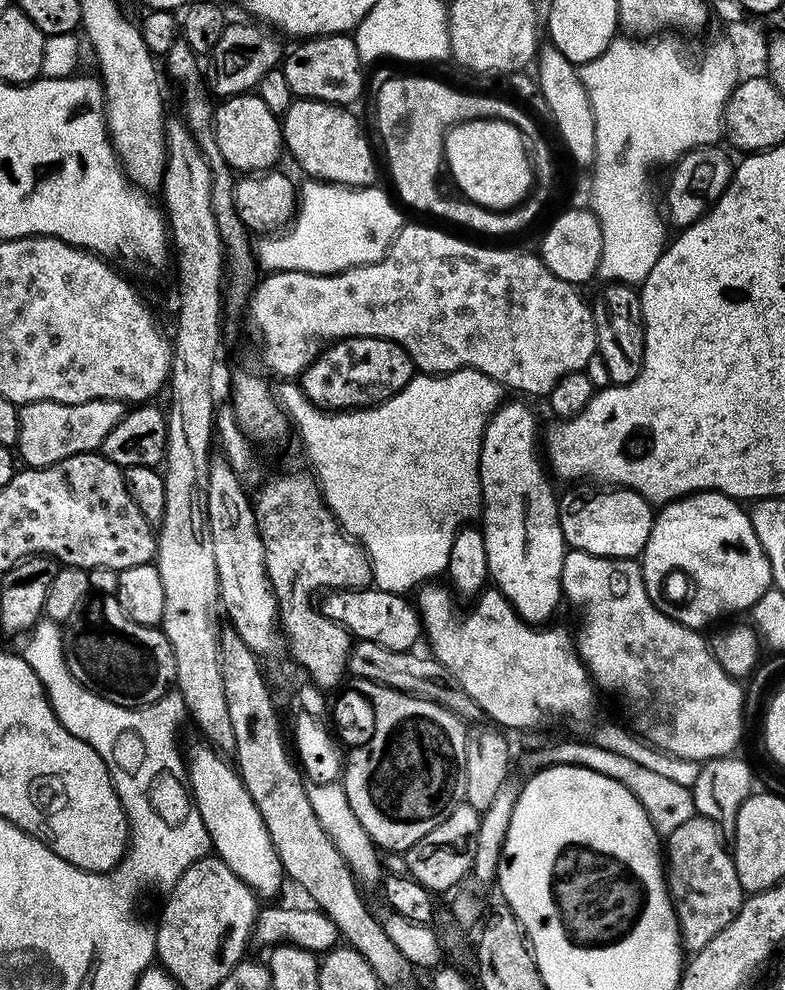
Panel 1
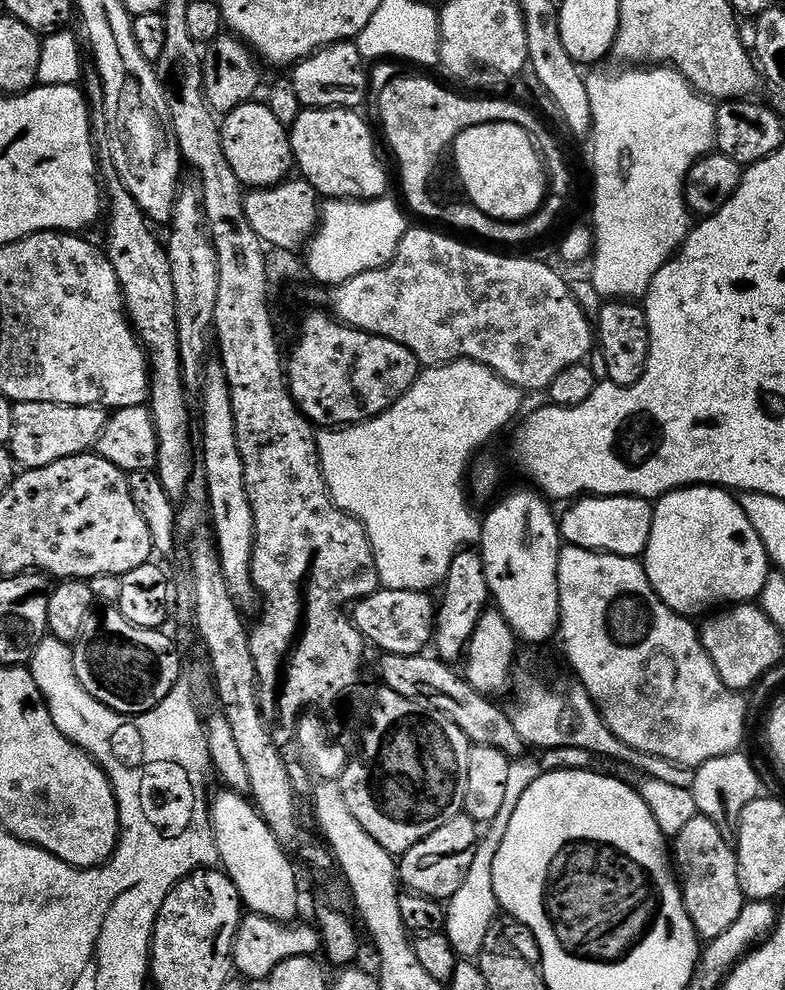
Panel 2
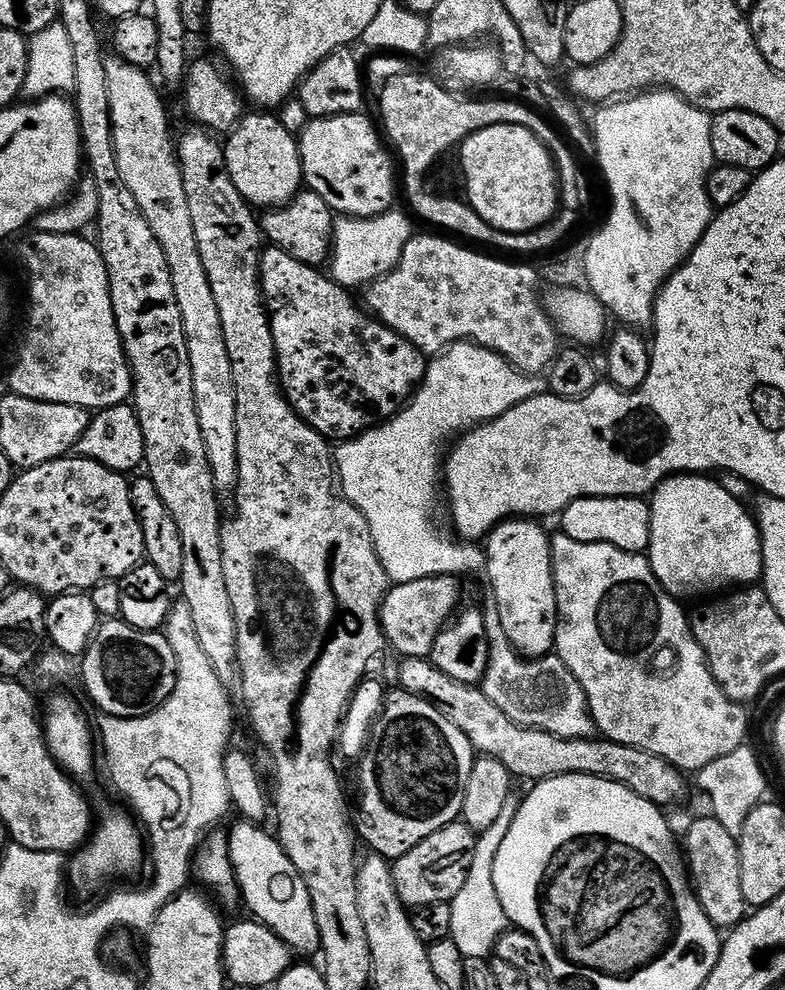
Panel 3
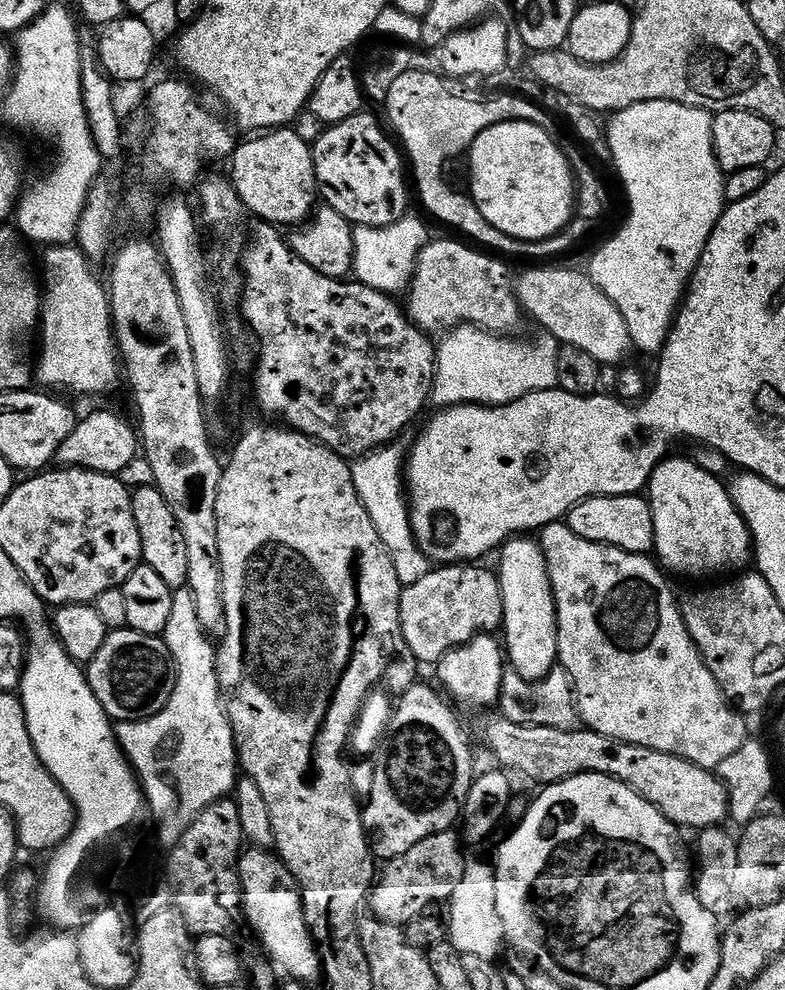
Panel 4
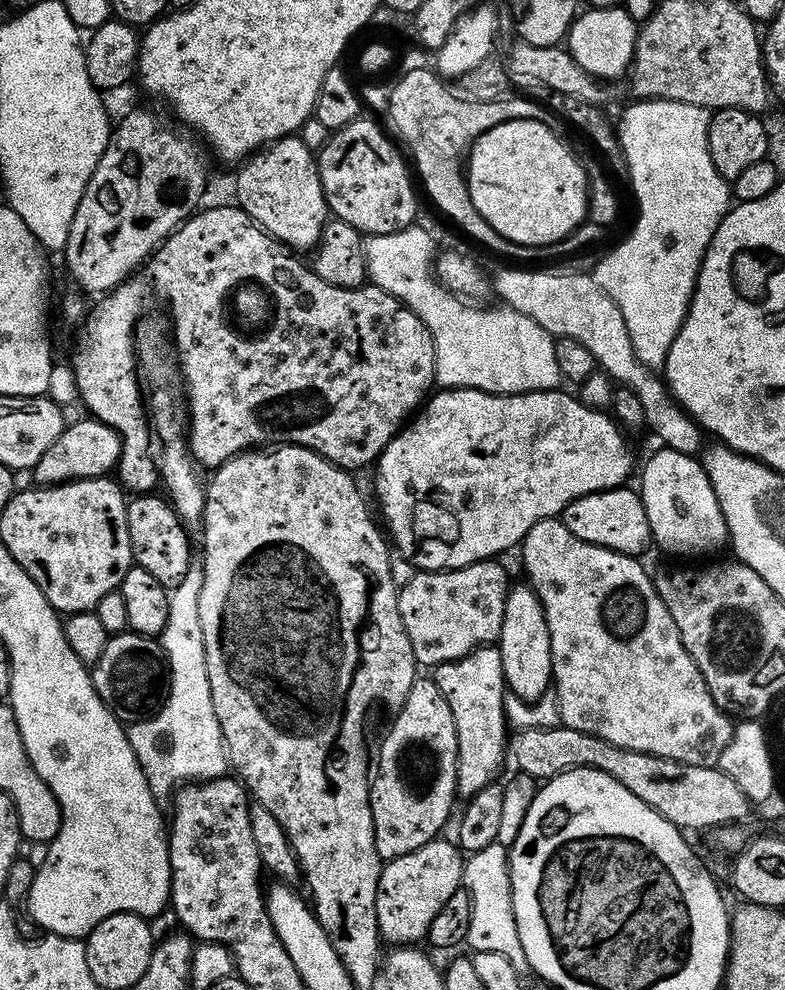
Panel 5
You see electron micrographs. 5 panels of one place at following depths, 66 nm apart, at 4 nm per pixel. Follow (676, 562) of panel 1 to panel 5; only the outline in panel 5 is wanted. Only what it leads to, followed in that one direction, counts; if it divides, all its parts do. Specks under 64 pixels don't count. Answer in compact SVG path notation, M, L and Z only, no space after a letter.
M665 446L644 464L640 472L640 501L650 522L655 547L677 552L680 556L704 556L716 552L729 543L730 537L722 506L710 486L703 463L695 456L687 456Z

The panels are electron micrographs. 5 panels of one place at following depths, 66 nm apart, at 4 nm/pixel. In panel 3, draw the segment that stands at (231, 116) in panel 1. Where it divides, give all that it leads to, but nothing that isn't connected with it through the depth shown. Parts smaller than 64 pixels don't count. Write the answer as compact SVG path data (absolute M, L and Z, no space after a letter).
M268 110L252 111L241 116L231 132L223 137L224 165L234 186L238 186L238 194L249 204L261 204L261 209L267 210L287 204L301 191L304 175L300 145L294 133L280 124L279 115L272 113L271 116Z

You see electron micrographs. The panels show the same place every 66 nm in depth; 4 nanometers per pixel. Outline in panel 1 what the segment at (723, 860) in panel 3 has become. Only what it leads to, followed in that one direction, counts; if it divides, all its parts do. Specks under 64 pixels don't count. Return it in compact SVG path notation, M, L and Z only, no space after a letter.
M699 814L666 837L668 893L676 908L681 941L689 953L702 950L718 930L726 930L746 899L729 845L724 845L723 839L720 826Z

